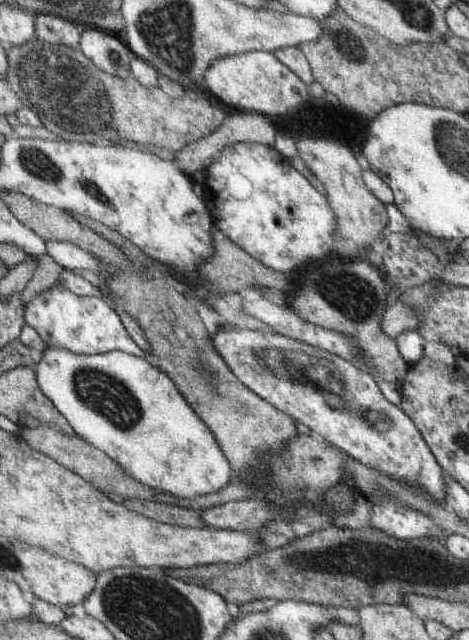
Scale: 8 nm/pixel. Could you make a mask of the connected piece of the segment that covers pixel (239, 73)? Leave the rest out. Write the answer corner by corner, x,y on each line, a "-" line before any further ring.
248,51
215,60
202,82
224,104
238,111
255,112
265,117
280,116
311,99
309,86
296,76
274,52

